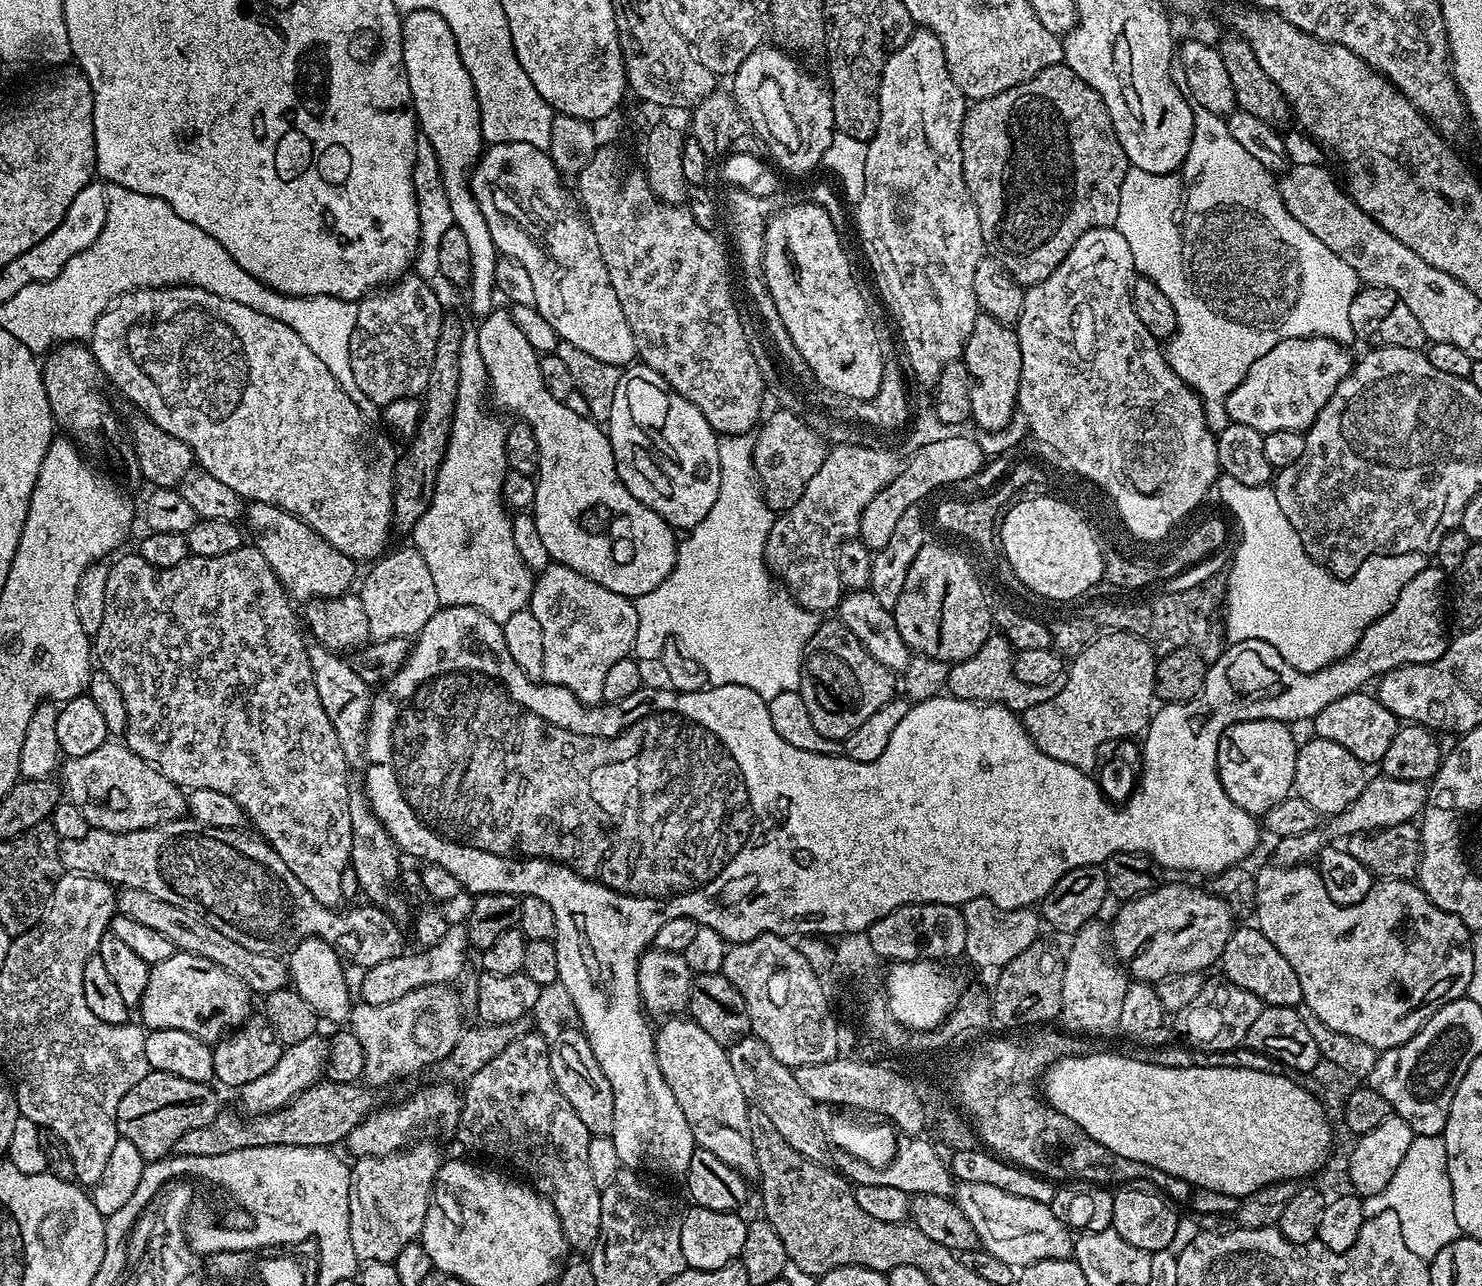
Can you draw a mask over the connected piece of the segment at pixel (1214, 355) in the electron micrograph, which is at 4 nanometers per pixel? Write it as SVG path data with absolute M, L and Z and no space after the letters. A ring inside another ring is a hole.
M1205 108L1195 113L1190 150L1180 171L1159 176L1129 167L1122 182L1122 198L1118 202L1118 218L1114 227L1122 234L1122 238L1126 238L1126 242L1130 242L1130 254L1134 254L1137 273L1155 282L1158 290L1162 290L1162 294L1170 298L1170 306L1174 306L1176 311L1176 333L1166 344L1168 365L1174 370L1174 374L1178 374L1178 378L1182 378L1196 391L1200 401L1209 409L1223 409L1224 398L1231 394L1238 382L1242 382L1242 378L1246 378L1246 370L1250 370L1250 366L1254 366L1254 362L1262 358L1262 354L1274 350L1278 342L1286 342L1286 338L1325 336L1345 346L1353 343L1350 302L1354 302L1356 293L1362 287L1360 277L1354 270L1350 270L1350 266L1346 266L1346 262L1342 262L1342 258L1338 258L1338 254L1334 254L1334 250L1327 248L1323 242L1318 242L1318 238L1314 238L1314 234L1310 234L1310 230L1306 230L1306 226L1302 226L1302 222L1298 222L1298 218L1294 218L1290 210L1286 210L1273 173L1262 166L1262 162L1258 162L1258 158L1254 158L1254 154L1250 154L1250 150L1246 150L1242 142L1238 142L1238 138L1231 136L1224 116L1215 116Z

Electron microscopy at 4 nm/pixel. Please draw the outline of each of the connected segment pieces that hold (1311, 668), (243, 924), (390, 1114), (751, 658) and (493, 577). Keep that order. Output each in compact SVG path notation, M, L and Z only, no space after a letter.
M1221 475L1214 485L1215 495L1220 495L1220 500L1236 515L1236 520L1240 523L1240 545L1234 549L1234 555L1231 557L1230 567L1226 572L1228 581L1228 590L1226 593L1226 636L1229 641L1237 640L1261 640L1262 642L1270 642L1270 646L1274 646L1274 650L1278 650L1278 654L1282 654L1282 658L1286 658L1286 662L1290 662L1290 666L1294 666L1300 672L1317 672L1322 670L1328 664L1334 663L1336 660L1342 659L1351 652L1360 636L1367 628L1371 626L1378 618L1382 618L1382 614L1386 614L1394 606L1394 602L1398 598L1398 594L1402 594L1402 586L1406 586L1406 582L1410 582L1410 578L1414 578L1414 574L1422 574L1430 567L1430 560L1425 553L1411 552L1410 554L1394 554L1393 556L1371 556L1366 558L1366 562L1362 562L1362 566L1358 566L1358 570L1350 577L1341 578L1331 576L1327 570L1320 564L1315 564L1306 554L1306 550L1302 546L1300 536L1294 530L1294 526L1290 526L1290 518L1286 518L1286 514L1282 514L1282 510L1278 506L1278 498L1275 491L1268 486L1242 486L1242 482L1238 482L1238 478L1230 478Z
M191 818L171 820L169 824L160 824L156 828L143 828L133 832L107 832L101 828L93 828L82 838L61 840L60 867L65 873L77 872L83 876L97 876L107 880L113 886L146 890L146 894L154 894L154 898L162 898L162 902L174 902L174 906L182 906L183 908L189 908L192 912L199 912L206 922L210 922L210 926L214 926L214 930L222 930L222 934L226 934L226 938L230 938L234 942L246 946L246 950L254 950L258 954L283 957L285 954L291 953L292 949L306 938L317 936L322 942L326 942L328 947L336 949L349 965L351 965L350 963L357 964L357 969L360 970L370 966L378 966L378 962L386 962L386 958L401 955L403 948L400 947L404 944L404 936L400 933L399 926L388 917L389 913L385 909L367 906L368 908L352 908L349 912L340 912L341 910L336 908L322 906L322 902L318 902L318 898L314 898L314 894L310 894L310 890L306 890L306 886L302 886L302 882L298 882L298 878L294 878L290 866L286 866L286 862L282 862L282 858L278 858L278 854L272 849L271 844L257 838L255 835L252 835L252 837L243 836L244 834L240 830L211 828L205 824L198 824Z
M448 1082L441 1083L439 1086L441 1088L428 1088L421 1096L412 1096L409 1100L404 1100L401 1104L386 1109L385 1112L377 1111L369 1115L368 1119L363 1120L358 1126L354 1126L354 1130L350 1130L346 1141L346 1147L353 1152L353 1157L385 1156L391 1152L398 1152L413 1139L412 1132L426 1127L431 1120L445 1124L448 1130L455 1129L460 1120L461 1093L457 1089L455 1092L452 1089L455 1087Z
M748 434L725 436L720 440L720 445L718 446L720 485L718 486L718 498L714 498L714 506L710 506L710 514L706 514L706 518L702 518L702 522L698 522L698 526L691 528L685 535L688 536L685 540L683 537L679 541L676 549L674 570L670 570L668 577L658 586L654 586L654 590L650 590L650 594L642 594L635 597L634 603L638 610L638 638L636 639L634 656L640 662L645 662L644 660L659 661L660 653L664 651L664 645L673 640L683 648L687 656L694 658L694 662L698 662L698 666L702 666L702 670L706 670L709 685L717 688L730 686L731 684L734 686L746 686L750 690L754 690L754 694L758 694L762 699L770 701L778 694L795 692L799 689L800 665L804 659L804 647L808 645L810 638L814 635L817 626L822 623L822 620L817 613L808 612L803 606L797 604L787 591L781 590L772 573L769 572L767 564L764 563L764 547L766 546L766 538L772 529L774 513L772 507L764 500L764 493L761 492L760 482L756 478L756 467L752 461L753 443L753 437Z
M465 331L460 351L460 385L448 435L448 449L444 451L436 485L432 487L432 499L425 506L422 518L418 518L412 528L410 539L422 558L426 558L426 567L434 578L434 590L438 590L441 605L479 609L503 626L510 614L518 614L529 607L534 574L522 563L518 546L514 546L510 512L503 498L504 479L510 471L506 462L506 428L483 412L488 391L488 371L486 362L482 362L482 350L478 350L478 338L475 331Z

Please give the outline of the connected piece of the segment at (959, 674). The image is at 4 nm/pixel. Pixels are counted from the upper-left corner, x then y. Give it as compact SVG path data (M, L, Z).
M993 634L986 638L986 642L982 642L982 646L978 646L976 653L970 654L970 658L959 660L949 667L947 691L960 700L973 700L975 704L1000 704L1011 712L1022 714L1030 710L1030 706L1050 702L1054 694L1063 690L1064 681L1065 677L1059 676L1046 686L1029 686L1027 682L1022 682L1022 678L1014 674L1014 649L1011 641L1004 635Z

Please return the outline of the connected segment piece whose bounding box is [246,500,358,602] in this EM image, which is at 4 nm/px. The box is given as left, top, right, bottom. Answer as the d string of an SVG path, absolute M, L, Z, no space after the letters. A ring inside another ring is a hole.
M253 500L247 505L246 520L247 516L246 532L250 537L251 547L257 548L262 558L270 562L270 570L274 570L281 586L293 601L307 602L330 596L343 596L351 589L348 587L352 583L357 583L357 561L334 550L334 546L330 546L330 542L326 542L322 534L318 534L294 514L283 512L273 504Z

